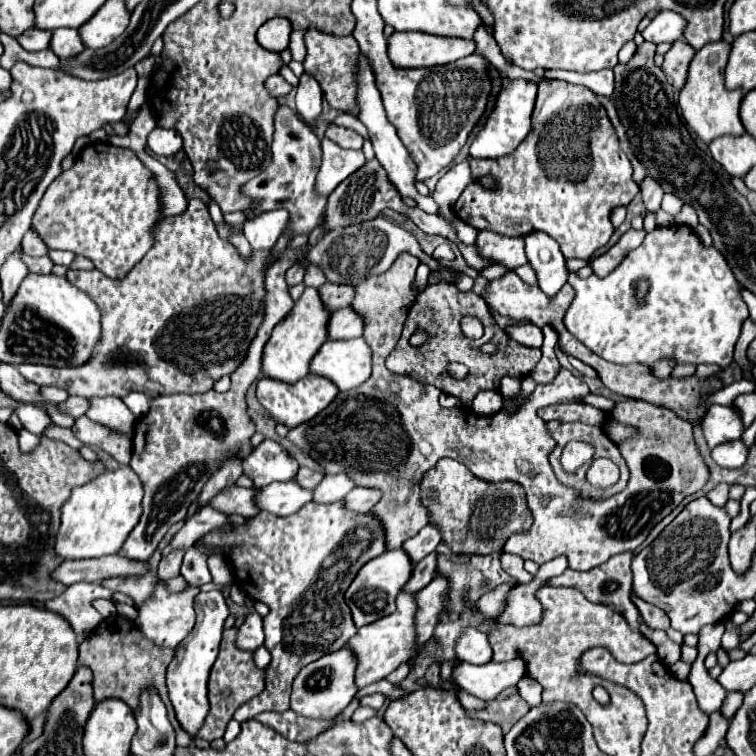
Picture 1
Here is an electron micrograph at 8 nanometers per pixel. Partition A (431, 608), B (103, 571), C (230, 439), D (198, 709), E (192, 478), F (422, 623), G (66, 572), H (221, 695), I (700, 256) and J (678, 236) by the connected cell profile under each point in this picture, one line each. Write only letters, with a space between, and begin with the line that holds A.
A F
B G
C E
D
H
I J

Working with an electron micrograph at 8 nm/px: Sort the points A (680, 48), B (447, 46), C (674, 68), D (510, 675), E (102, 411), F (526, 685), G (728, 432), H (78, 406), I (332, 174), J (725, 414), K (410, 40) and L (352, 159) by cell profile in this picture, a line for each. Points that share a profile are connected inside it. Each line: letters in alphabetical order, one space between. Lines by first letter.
A C
B K
D
E
F
G J
H
I L

